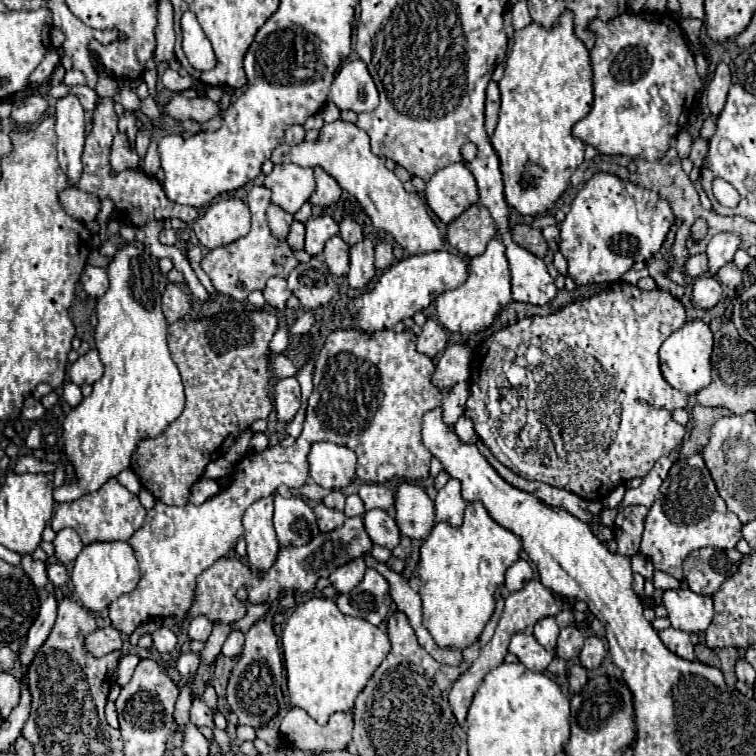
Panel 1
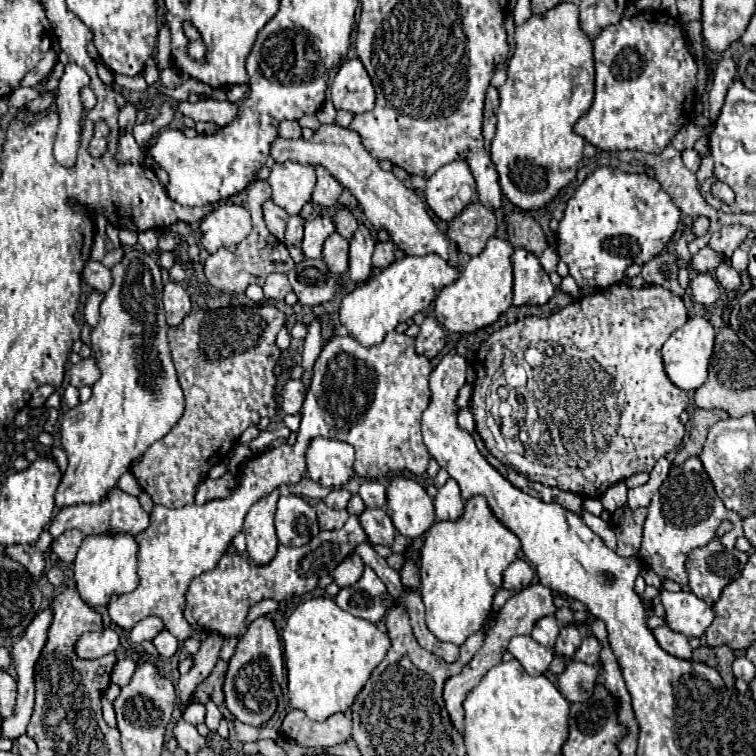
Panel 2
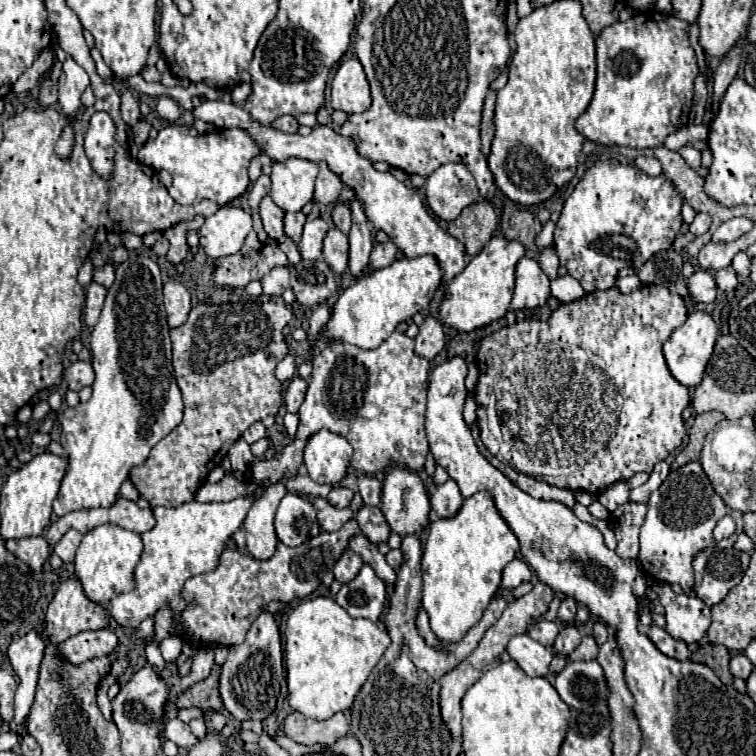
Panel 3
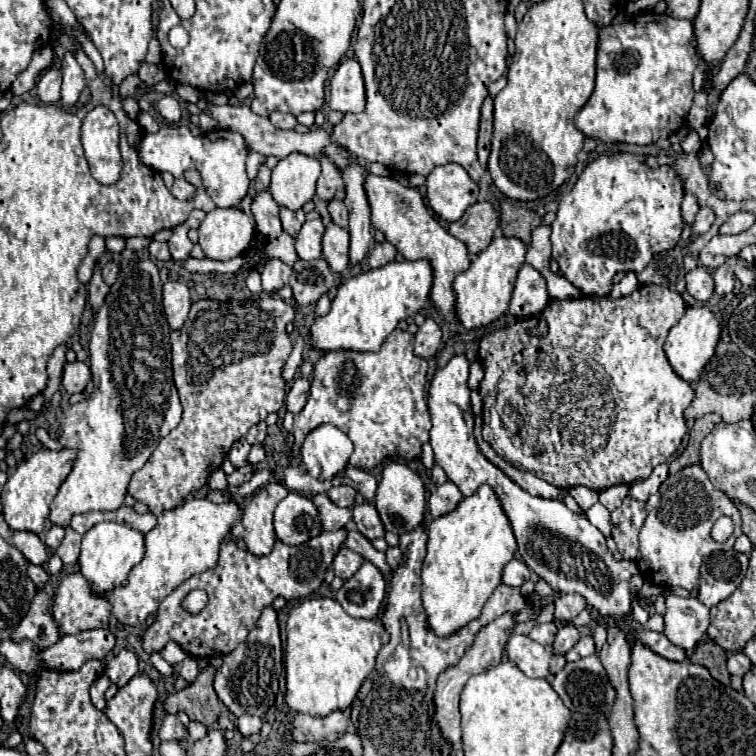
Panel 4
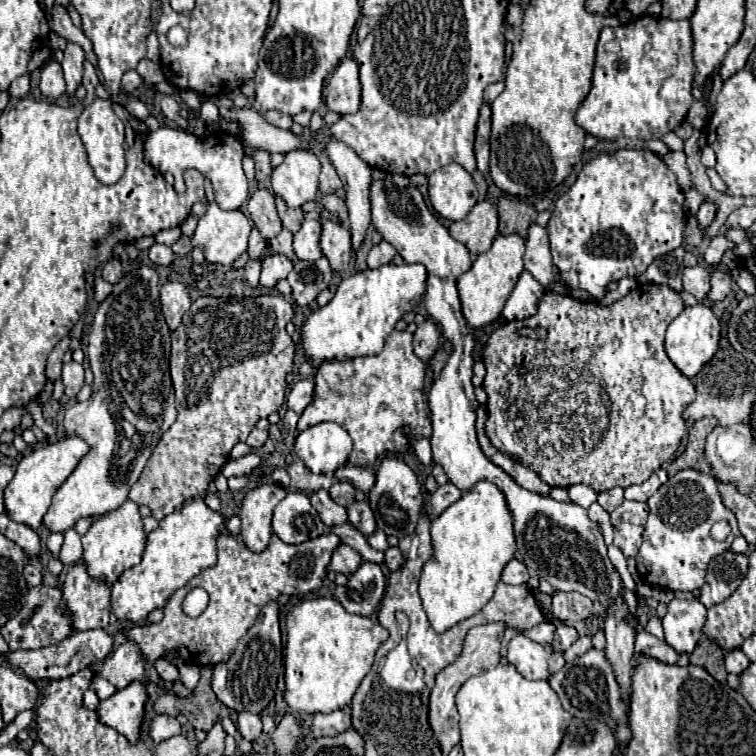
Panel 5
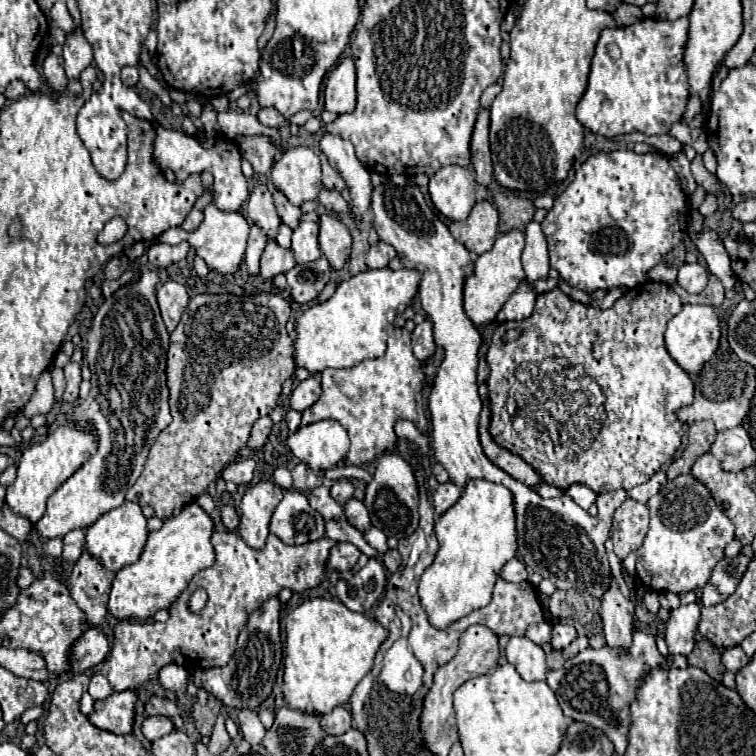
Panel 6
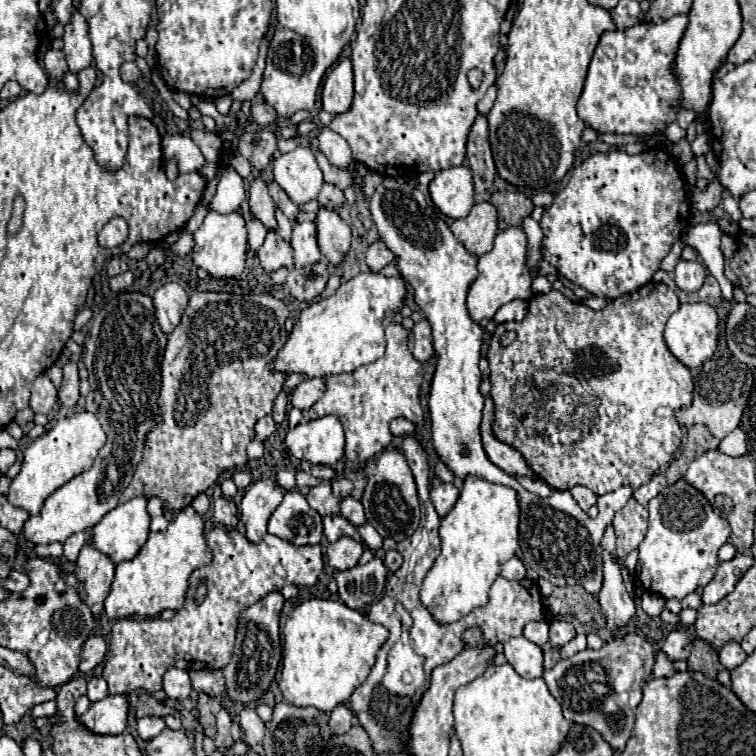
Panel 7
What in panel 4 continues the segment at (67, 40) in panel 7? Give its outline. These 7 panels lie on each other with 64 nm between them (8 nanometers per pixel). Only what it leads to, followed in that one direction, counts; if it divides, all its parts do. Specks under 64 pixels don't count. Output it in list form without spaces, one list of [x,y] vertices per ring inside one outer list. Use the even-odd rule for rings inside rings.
[[[68,52],[62,60],[62,106],[64,108],[72,108],[78,102],[80,92],[86,88],[86,76],[80,68],[80,64],[76,62],[74,54]]]

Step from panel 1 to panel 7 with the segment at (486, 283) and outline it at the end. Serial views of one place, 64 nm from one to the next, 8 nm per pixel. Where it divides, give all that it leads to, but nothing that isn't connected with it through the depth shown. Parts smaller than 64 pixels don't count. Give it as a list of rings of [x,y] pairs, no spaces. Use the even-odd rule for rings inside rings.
[[[508,228],[498,232],[494,240],[494,248],[478,258],[478,276],[468,288],[468,314],[474,322],[492,320],[500,306],[508,304],[510,300],[530,300],[532,278],[526,266],[526,234],[522,228]]]

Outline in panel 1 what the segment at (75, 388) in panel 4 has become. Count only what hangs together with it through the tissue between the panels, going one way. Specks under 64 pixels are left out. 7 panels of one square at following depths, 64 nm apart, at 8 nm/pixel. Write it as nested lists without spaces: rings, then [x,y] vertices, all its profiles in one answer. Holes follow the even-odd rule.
[[[90,348],[84,356],[80,356],[70,366],[70,380],[78,386],[94,384],[96,380],[100,380],[102,374],[104,374],[104,364],[102,364],[96,348]]]

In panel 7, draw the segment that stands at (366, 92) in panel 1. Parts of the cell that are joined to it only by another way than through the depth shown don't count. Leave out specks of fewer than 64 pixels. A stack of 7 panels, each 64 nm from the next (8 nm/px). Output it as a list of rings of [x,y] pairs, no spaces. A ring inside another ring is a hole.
[[[342,58],[326,76],[322,88],[322,104],[330,114],[348,112],[354,98],[354,78],[350,58]]]

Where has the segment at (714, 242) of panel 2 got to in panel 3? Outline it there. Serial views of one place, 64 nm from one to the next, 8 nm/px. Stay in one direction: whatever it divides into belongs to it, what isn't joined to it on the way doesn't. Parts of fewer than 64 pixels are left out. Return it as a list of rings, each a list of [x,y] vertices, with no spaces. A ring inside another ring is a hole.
[[[732,218],[728,222],[724,222],[714,234],[712,234],[712,242],[732,242],[738,240],[742,234],[752,230],[752,222],[748,218]]]

